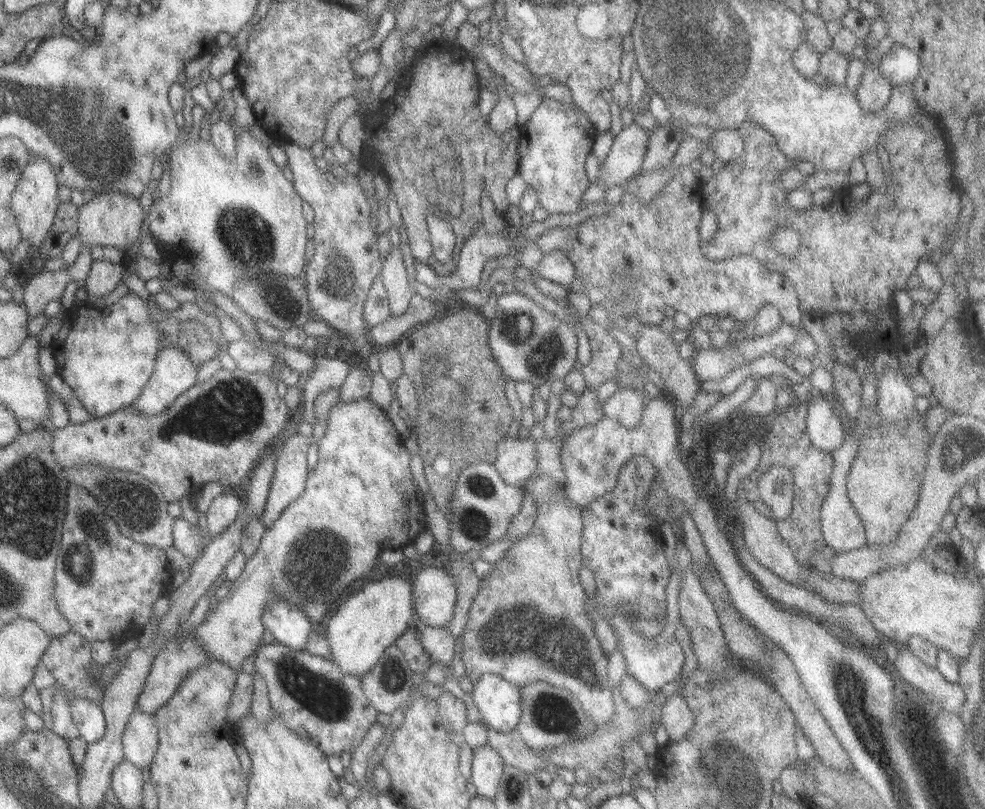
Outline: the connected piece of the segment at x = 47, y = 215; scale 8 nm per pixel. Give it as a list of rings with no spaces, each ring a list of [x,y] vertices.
[[[37,156],[30,157],[27,164],[21,169],[10,196],[10,210],[13,213],[15,224],[20,232],[20,238],[29,243],[31,252],[35,252],[46,240],[52,230],[55,209],[60,204],[57,197],[57,179],[47,164]]]

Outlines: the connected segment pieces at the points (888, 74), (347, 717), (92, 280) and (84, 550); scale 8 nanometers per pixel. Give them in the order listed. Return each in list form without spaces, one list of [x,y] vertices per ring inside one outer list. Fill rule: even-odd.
[[[895,44],[882,52],[877,62],[877,71],[892,87],[912,81],[918,75],[919,68],[919,59],[906,48]]]
[[[277,641],[270,644],[261,643],[256,649],[253,668],[265,685],[270,709],[278,718],[284,720],[287,728],[297,732],[299,736],[306,736],[326,757],[339,757],[342,752],[351,751],[359,745],[371,724],[376,722],[377,716],[363,694],[361,678],[343,675],[328,658],[313,656],[304,650],[291,650]]]
[[[93,260],[83,281],[86,294],[91,301],[117,288],[123,272],[121,264],[111,263],[109,260]]]
[[[72,484],[67,488],[63,534],[53,575],[53,596],[57,610],[67,621],[70,631],[90,643],[117,640],[123,634],[129,636],[131,632],[137,632],[147,623],[151,615],[151,606],[161,595],[163,584],[171,579],[171,574],[165,571],[165,564],[168,561],[164,551],[145,544],[137,544],[122,536],[115,522],[112,522],[97,501],[93,500],[92,494],[78,484]]]

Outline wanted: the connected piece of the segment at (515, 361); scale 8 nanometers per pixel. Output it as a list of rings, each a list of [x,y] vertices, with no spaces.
[[[517,292],[504,293],[496,299],[496,311],[493,319],[488,321],[488,345],[490,354],[507,379],[525,381],[537,388],[544,382],[562,380],[573,368],[576,361],[575,348],[577,339],[572,324],[557,319],[549,311],[535,305],[532,299]]]

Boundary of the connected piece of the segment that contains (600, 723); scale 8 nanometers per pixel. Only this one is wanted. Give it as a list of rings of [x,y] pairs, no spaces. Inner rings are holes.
[[[547,477],[531,478],[523,482],[522,488],[524,493],[531,494],[536,500],[533,527],[529,534],[517,538],[493,563],[493,571],[479,581],[460,634],[464,677],[475,684],[480,676],[491,674],[517,688],[540,681],[566,690],[575,697],[594,726],[603,727],[616,710],[607,683],[606,657],[583,611],[586,594],[577,578],[577,571],[582,566],[580,508],[566,497],[561,485]]]

